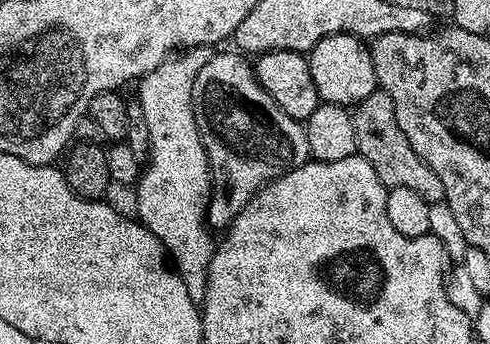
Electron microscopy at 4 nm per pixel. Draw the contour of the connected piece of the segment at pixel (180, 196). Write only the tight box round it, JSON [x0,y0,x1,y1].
[135,45,215,303]

